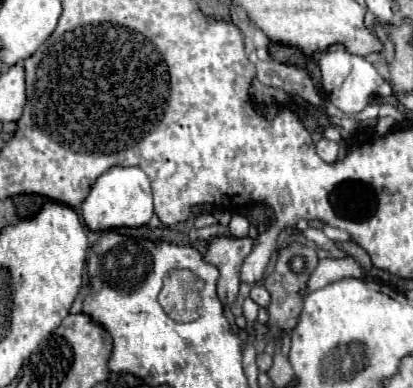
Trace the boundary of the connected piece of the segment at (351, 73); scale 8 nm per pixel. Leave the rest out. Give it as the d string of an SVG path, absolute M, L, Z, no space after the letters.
M341 43L327 47L327 51L319 55L319 67L321 67L321 85L329 101L345 113L361 111L371 101L371 97L377 93L379 85L383 83L383 77L377 73L373 63L369 63L365 57L349 53L347 47Z

